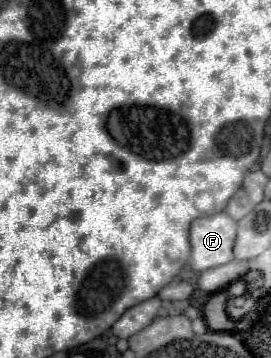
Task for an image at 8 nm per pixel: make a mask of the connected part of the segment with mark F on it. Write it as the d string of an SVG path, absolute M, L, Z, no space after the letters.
M225 212L193 220L189 230L189 242L191 242L189 266L195 272L205 272L209 268L231 262L235 232L237 232L237 222L229 218Z

